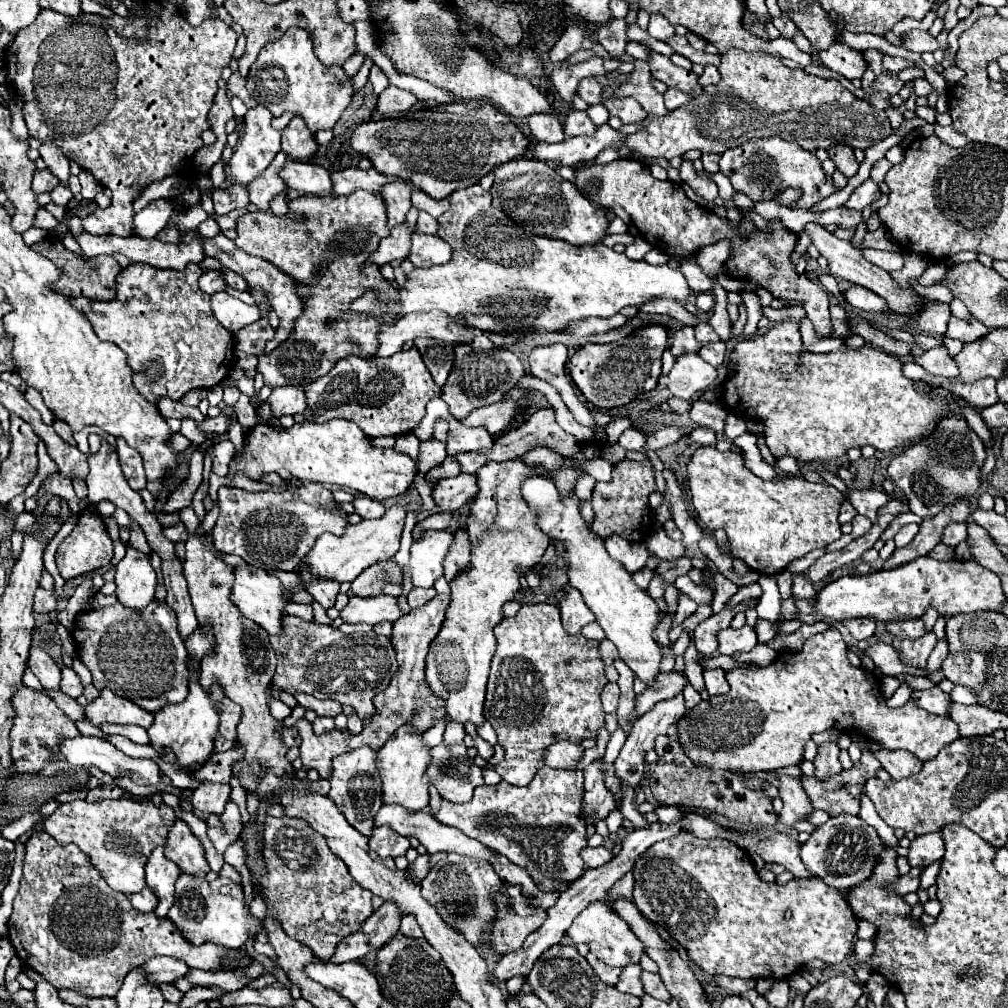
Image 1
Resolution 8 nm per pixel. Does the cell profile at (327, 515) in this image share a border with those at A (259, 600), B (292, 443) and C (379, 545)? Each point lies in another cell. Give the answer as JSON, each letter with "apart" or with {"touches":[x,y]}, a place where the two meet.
{"A":{"touches":[257,566]},"B":{"touches":[317,483]},"C":{"touches":[321,535]}}

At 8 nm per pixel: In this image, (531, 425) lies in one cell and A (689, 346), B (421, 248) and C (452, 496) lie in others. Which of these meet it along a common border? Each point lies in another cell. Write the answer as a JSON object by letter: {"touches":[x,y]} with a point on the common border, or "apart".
{"A":"apart","B":"apart","C":{"touches":[468,473]}}

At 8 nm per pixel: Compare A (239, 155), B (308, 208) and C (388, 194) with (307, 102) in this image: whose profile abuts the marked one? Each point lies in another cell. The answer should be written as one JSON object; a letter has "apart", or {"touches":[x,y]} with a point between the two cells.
{"A":{"touches":[267,108]},"B":"apart","C":"apart"}

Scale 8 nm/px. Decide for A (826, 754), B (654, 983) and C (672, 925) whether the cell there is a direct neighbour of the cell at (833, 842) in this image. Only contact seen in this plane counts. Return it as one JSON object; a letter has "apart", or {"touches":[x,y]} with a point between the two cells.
{"A":"apart","B":"apart","C":{"touches":[825,883]}}

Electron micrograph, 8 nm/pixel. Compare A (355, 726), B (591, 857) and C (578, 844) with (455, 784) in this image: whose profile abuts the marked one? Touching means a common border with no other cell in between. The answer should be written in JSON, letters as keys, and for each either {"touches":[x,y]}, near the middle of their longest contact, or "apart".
{"A":"apart","B":"apart","C":{"touches":[463,802]}}

